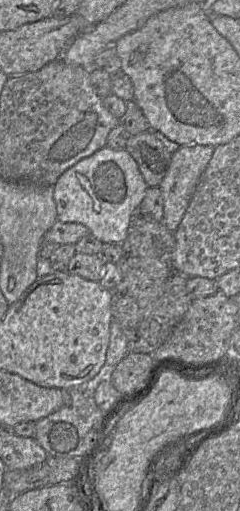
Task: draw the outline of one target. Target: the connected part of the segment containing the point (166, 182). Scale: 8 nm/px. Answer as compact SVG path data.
M185 145L172 154L169 168L158 186L164 205L163 224L175 232L206 170L214 147Z

